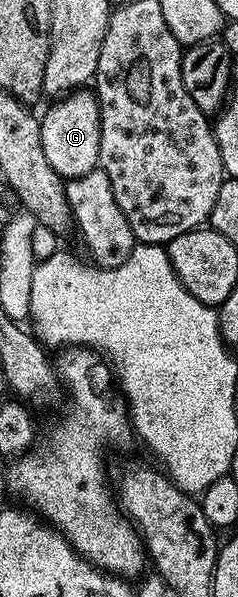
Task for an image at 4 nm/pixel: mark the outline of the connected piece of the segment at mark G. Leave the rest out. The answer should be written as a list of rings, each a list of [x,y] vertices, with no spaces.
[[[80,89],[57,98],[53,102],[56,104],[39,118],[42,150],[64,181],[97,170],[100,162],[100,102],[95,94],[86,92]]]

